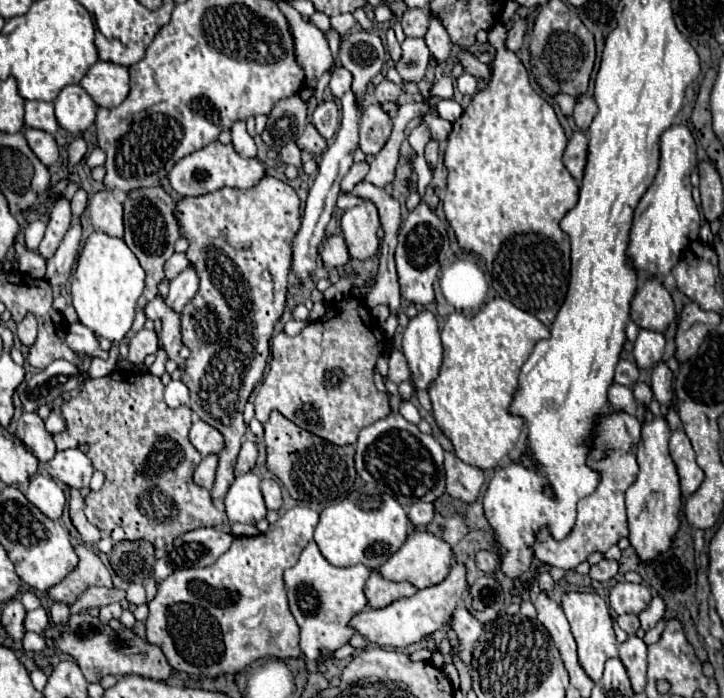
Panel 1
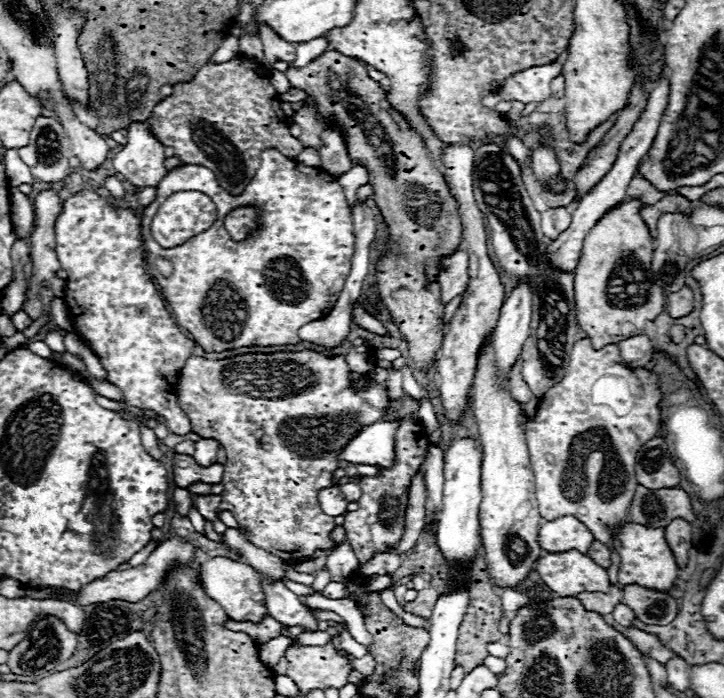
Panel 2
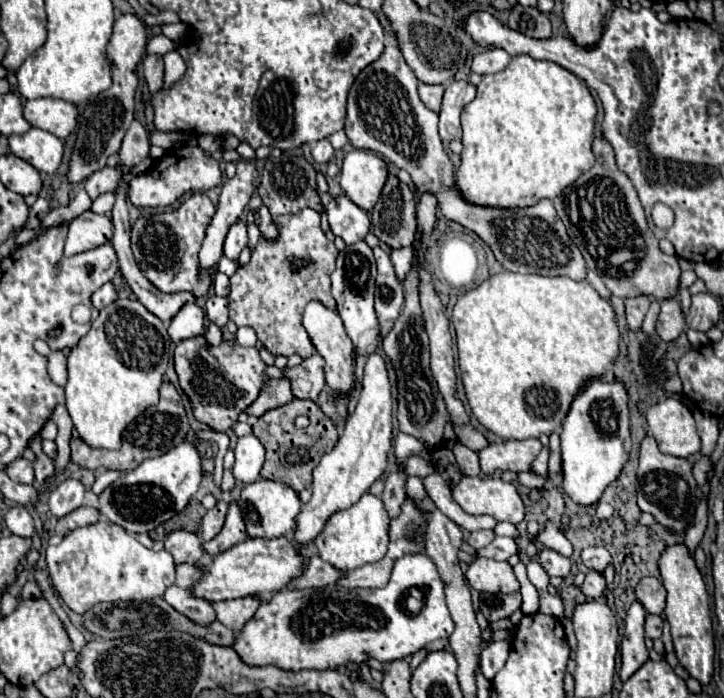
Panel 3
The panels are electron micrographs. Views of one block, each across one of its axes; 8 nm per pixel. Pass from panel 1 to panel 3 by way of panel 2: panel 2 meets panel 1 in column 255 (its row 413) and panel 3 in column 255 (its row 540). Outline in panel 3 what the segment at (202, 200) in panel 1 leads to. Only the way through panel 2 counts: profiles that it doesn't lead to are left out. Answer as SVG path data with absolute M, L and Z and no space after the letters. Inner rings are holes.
M304 208L292 216L286 226L280 226L278 240L268 242L260 238L250 262L246 266L238 266L230 278L230 318L236 326L254 328L258 340L272 356L300 354L302 358L308 358L314 346L302 328L302 312L310 300L320 300L334 308L334 298L330 296L330 274L334 270L336 256L338 250L334 242L330 242L320 228L320 216L314 210ZM292 258L310 260L312 264L300 272L292 272Z

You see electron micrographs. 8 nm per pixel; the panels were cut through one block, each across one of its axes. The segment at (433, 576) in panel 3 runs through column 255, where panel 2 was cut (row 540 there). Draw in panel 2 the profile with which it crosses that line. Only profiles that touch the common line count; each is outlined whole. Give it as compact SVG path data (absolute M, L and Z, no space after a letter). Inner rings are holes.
M626 522L622 532L614 538L614 550L620 556L620 572L618 572L618 582L622 586L628 584L644 584L644 588L660 588L660 592L668 592L678 574L678 564L674 560L674 554L664 538L664 528L650 530L640 524L630 524Z

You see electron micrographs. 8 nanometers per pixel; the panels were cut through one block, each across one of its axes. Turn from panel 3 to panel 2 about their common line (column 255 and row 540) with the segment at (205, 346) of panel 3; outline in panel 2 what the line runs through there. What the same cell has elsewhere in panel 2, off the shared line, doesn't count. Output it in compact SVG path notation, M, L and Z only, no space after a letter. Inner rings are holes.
M410 418L408 422L402 422L400 430L396 432L396 464L388 470L382 470L382 476L378 478L360 478L360 490L362 496L358 500L356 512L344 514L344 528L348 536L348 544L354 550L358 564L366 564L374 554L380 552L394 552L396 544L400 542L404 534L404 516L408 506L408 490L412 476L418 472L426 458L428 446L424 446L424 426L418 422L418 418Z

